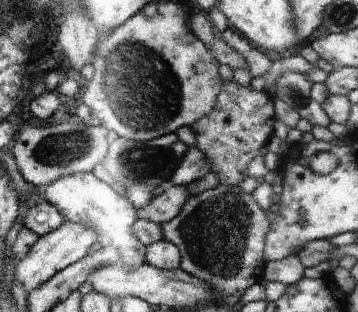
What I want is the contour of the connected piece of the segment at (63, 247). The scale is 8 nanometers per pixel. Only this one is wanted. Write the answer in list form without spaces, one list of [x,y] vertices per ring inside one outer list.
[[[65,222],[56,231],[52,231],[44,236],[38,236],[38,240],[24,257],[18,261],[16,268],[16,281],[22,283],[22,287],[27,292],[34,291],[42,283],[46,283],[58,271],[63,271],[66,267],[74,264],[87,255],[87,250],[96,242],[96,233],[92,229],[84,229],[80,223]]]

